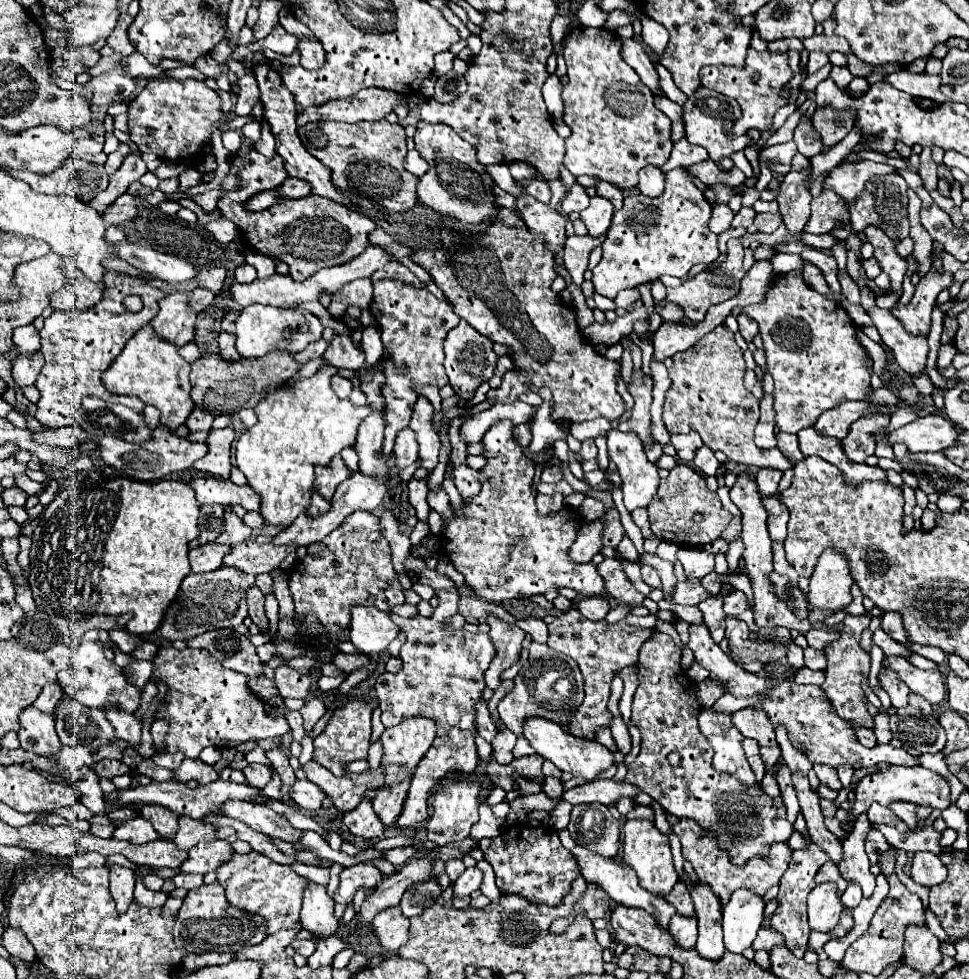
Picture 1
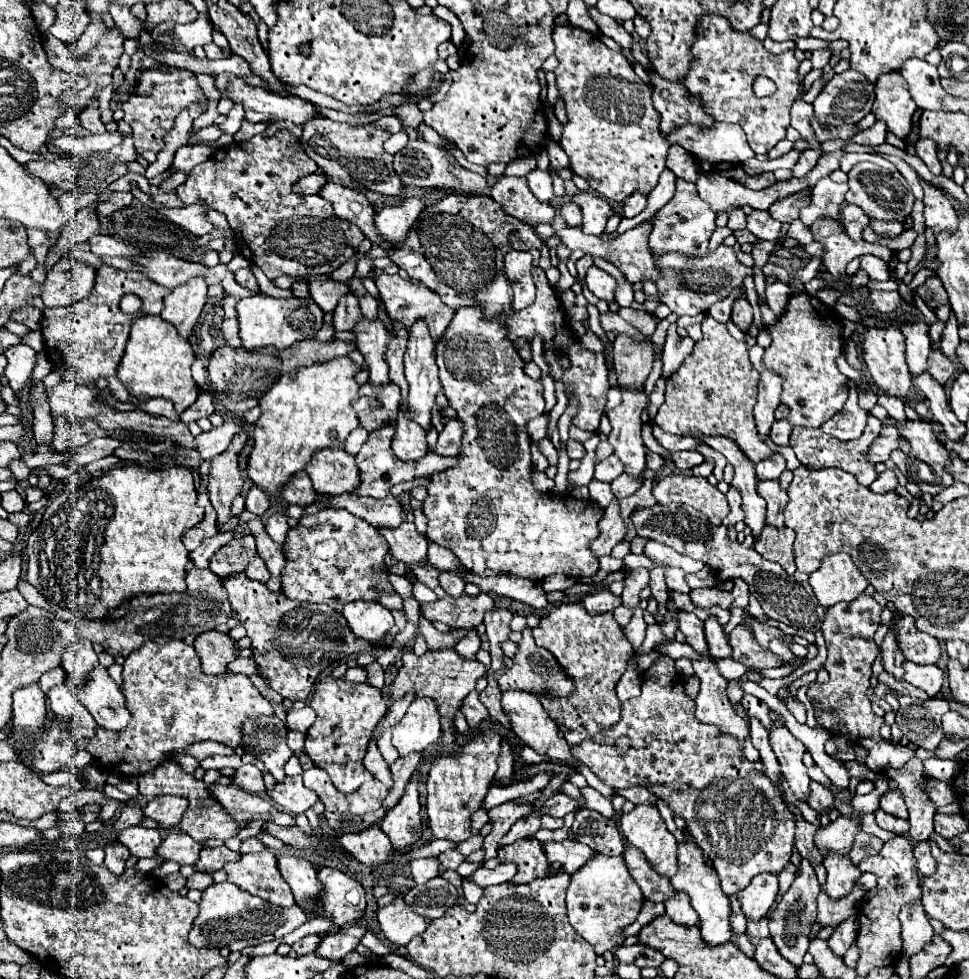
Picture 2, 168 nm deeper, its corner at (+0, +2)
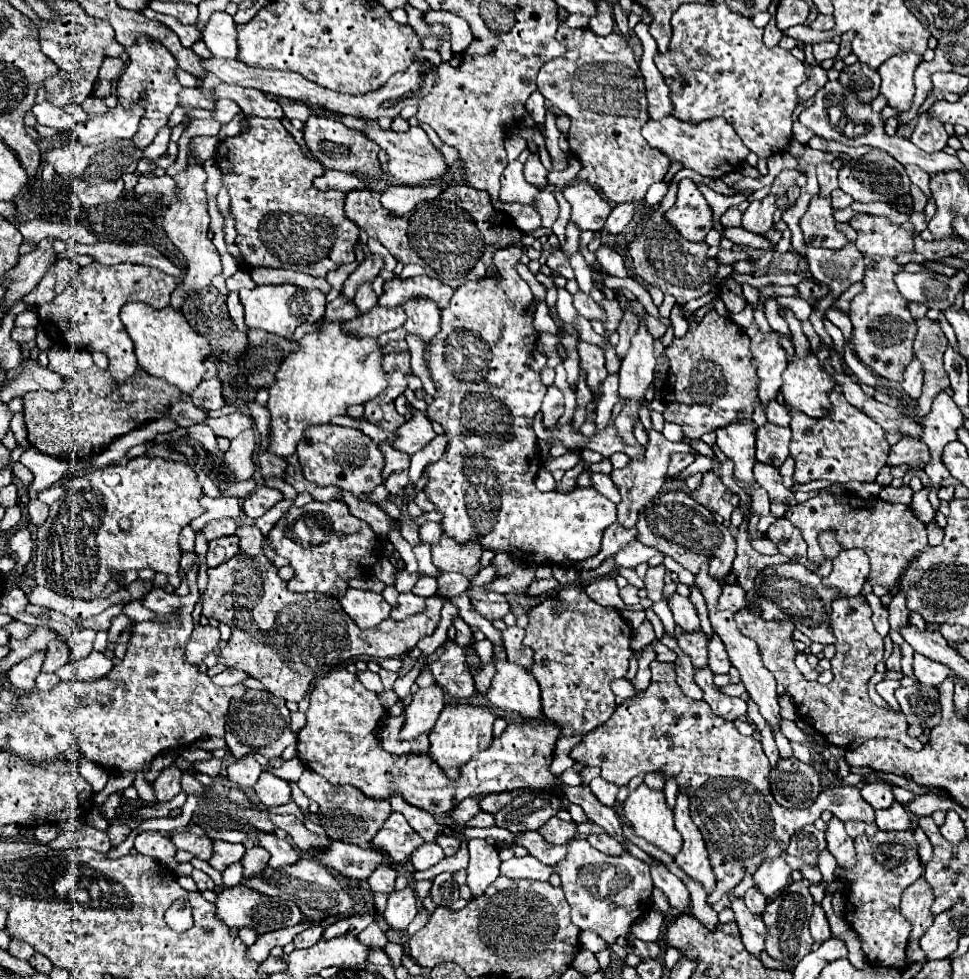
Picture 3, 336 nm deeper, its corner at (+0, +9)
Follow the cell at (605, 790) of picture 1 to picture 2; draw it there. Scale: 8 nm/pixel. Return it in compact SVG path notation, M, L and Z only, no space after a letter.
M553 794L551 798L547 798L543 802L541 808L533 808L531 814L539 816L539 818L541 818L541 814L551 814L555 818L563 818L565 814L575 812L575 808L577 808L577 802L571 800L567 794Z

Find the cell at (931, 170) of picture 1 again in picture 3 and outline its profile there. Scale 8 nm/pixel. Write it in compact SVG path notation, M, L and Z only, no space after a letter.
M923 113L919 117L919 123L911 135L911 141L923 149L925 153L935 153L935 151L941 151L945 145L947 145L947 131L943 127L941 121L937 119L929 119L927 113Z

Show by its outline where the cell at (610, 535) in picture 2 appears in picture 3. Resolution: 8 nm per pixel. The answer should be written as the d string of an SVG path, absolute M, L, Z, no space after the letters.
M653 429L647 435L649 435L649 443L645 447L645 461L633 459L627 467L615 469L611 473L611 479L613 479L615 487L619 489L619 493L621 493L621 501L619 501L619 525L623 525L623 527L635 527L637 517L639 517L639 511L661 491L663 477L667 473L671 453L675 453L675 451L693 453L693 447L689 443L671 443L661 433L657 433Z

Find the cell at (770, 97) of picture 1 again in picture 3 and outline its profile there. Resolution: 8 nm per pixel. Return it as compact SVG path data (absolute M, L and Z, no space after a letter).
M687 3L687 5L681 5L681 7L673 13L671 23L673 23L673 39L671 39L671 43L669 43L669 49L671 49L671 51L669 51L669 55L657 55L657 67L659 67L659 71L665 75L665 83L667 83L669 89L671 89L671 99L673 99L673 105L675 105L673 115L679 117L679 119L683 119L683 121L693 121L693 123L699 123L699 121L711 119L711 117L725 117L725 119L729 119L729 123L733 123L737 135L739 135L741 141L749 147L749 151L757 153L757 157L761 157L761 159L767 159L767 157L771 157L771 155L775 155L775 153L779 153L779 151L785 151L785 149L789 147L791 139L793 139L793 137L791 137L791 115L793 115L793 111L795 111L795 107L797 107L797 93L795 93L795 89L797 89L797 85L801 85L801 83L807 79L807 75L805 75L805 65L803 65L799 59L795 59L795 57L791 55L791 51L787 51L787 49L781 49L781 47L769 49L769 47L765 47L765 43L763 43L763 29L755 27L751 19L747 19L747 17L743 17L743 15L739 15L739 13L735 13L735 11L731 11L727 5Z

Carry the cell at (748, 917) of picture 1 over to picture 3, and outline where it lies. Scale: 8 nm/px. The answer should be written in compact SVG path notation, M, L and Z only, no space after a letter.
M781 857L781 859L765 859L765 863L761 863L761 867L755 871L753 881L755 887L765 897L773 897L783 887L787 887L789 877L791 877L791 867Z

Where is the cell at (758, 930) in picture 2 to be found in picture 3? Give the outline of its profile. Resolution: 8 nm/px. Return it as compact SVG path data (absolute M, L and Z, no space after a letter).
M751 887L751 889L745 893L745 905L747 905L747 909L749 909L753 915L763 915L765 905L767 905L767 899L765 899L755 887Z

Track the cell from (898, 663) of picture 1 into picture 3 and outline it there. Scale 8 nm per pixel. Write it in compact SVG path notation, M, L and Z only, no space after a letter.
M915 653L913 671L915 671L915 677L923 685L939 685L939 683L943 683L951 675L951 669L947 665L941 665L937 661L931 661L929 657L919 655L919 653Z

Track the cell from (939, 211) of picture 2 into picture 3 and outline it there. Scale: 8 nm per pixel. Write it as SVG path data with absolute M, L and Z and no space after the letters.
M907 165L905 167L905 171L907 171L907 175L909 175L909 179L911 179L911 183L915 183L927 197L931 197L931 189L929 189L929 175L923 171L923 169L919 169L919 167L913 167L913 165Z

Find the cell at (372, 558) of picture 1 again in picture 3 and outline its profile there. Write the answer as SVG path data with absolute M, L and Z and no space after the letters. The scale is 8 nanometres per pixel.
M311 501L305 507L291 507L279 521L277 525L271 529L269 533L269 547L275 549L277 555L287 557L289 565L293 567L295 575L293 579L287 581L289 591L293 593L307 593L307 591L319 591L319 593L327 593L327 595L341 595L349 589L349 579L363 575L363 571L371 569L371 565L377 561L379 555L379 537L373 535L373 529L351 515L349 507L341 501L329 501L329 503L319 503L319 501Z

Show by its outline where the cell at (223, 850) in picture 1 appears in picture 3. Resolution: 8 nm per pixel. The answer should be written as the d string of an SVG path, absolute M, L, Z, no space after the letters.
M213 841L213 857L209 859L209 865L217 871L223 871L227 865L237 863L243 859L245 847L243 843L227 843L227 841Z

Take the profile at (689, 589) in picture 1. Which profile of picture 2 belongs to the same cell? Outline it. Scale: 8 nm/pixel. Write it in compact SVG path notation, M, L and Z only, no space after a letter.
M701 588L701 590L691 590L689 592L691 600L695 606L701 608L711 608L711 606L719 606L723 610L729 610L733 604L733 596L731 592L719 590L719 588Z

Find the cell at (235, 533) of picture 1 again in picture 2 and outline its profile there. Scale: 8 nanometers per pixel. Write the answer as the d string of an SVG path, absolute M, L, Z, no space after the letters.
M239 432L231 446L221 452L219 456L215 456L211 460L211 472L209 472L209 496L211 496L211 504L217 510L217 522L219 522L219 530L227 532L233 530L239 522L239 518L231 518L229 508L235 496L243 494L243 476L237 464L237 458L243 450L243 446L247 444L247 434Z

